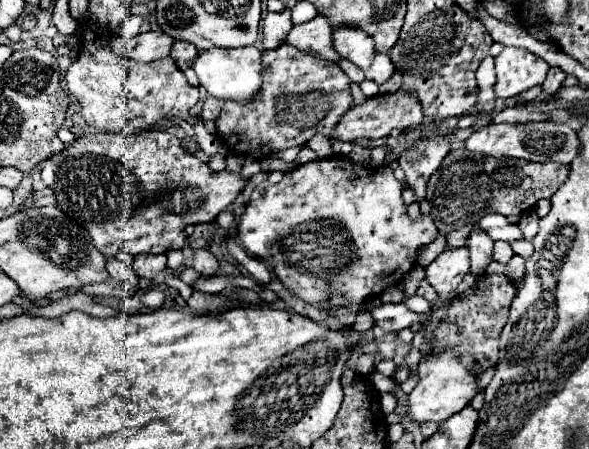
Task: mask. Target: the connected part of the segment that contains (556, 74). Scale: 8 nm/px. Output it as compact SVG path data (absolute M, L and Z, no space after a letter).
M550 67L550 69L548 69L548 75L546 75L546 81L542 83L542 89L544 89L548 95L554 95L554 93L562 87L564 77L566 77L566 73L564 73L560 67Z

